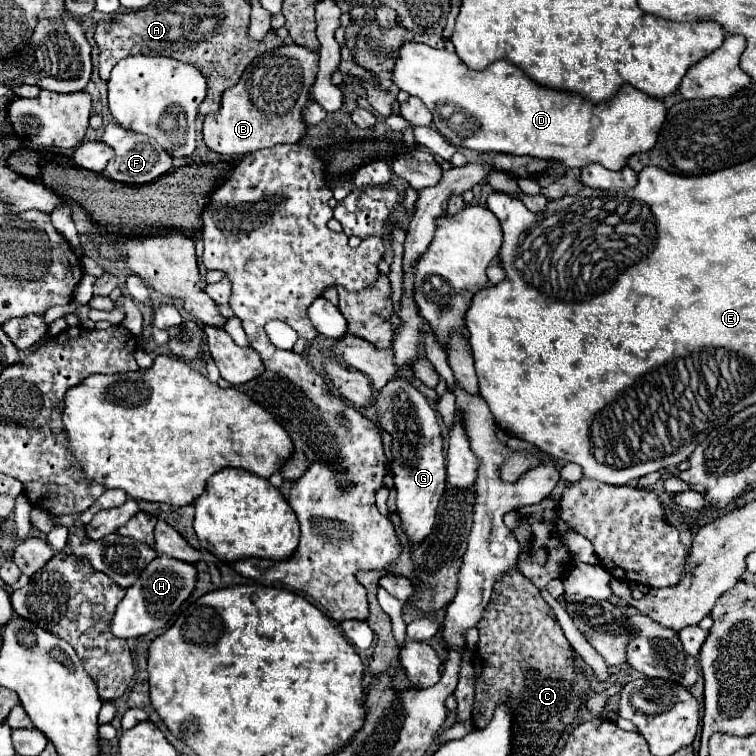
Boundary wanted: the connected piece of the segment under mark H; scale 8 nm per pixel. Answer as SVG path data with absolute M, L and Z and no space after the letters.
M156 556L138 576L138 580L126 588L126 596L116 608L112 618L112 634L118 638L138 638L152 630L160 630L168 624L172 614L190 596L196 584L196 568L188 562L180 562L170 556Z

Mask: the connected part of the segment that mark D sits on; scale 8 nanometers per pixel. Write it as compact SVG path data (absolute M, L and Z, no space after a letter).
M404 42L400 46L392 70L392 82L410 96L420 98L432 112L436 130L458 148L470 148L476 152L494 150L520 156L526 154L540 160L554 158L562 160L568 168L582 168L586 164L598 162L610 170L620 170L626 164L628 156L636 152L646 152L656 144L656 136L666 118L666 108L662 100L652 98L630 84L624 84L614 100L604 104L592 104L588 100L582 102L582 98L576 94L556 92L538 86L536 82L526 78L526 74L518 66L510 62L498 60L492 62L492 66L476 72L472 68L466 68L456 52L446 48L436 50L428 44L418 42Z

